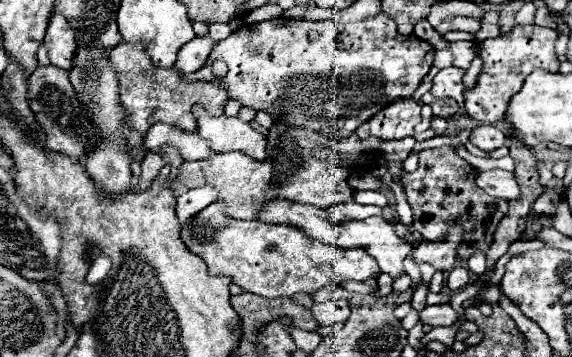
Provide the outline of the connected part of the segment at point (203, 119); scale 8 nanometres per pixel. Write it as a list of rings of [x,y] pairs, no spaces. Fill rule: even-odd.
[[[194,109],[198,121],[198,133],[208,139],[211,149],[216,153],[242,151],[258,161],[266,159],[266,139],[256,133],[250,123],[238,117],[212,117],[204,109]]]

